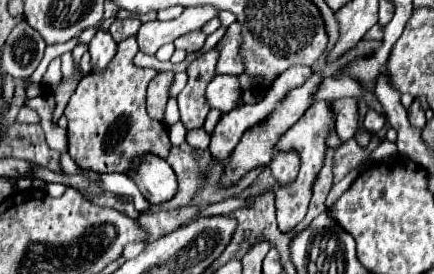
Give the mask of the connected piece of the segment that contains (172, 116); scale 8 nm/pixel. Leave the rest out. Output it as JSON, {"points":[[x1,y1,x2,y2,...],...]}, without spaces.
{"points":[[171,97,169,103,167,103,165,121,167,121,167,125,173,125,173,123,179,121,179,107,177,107,177,99,175,99,175,97]]}

